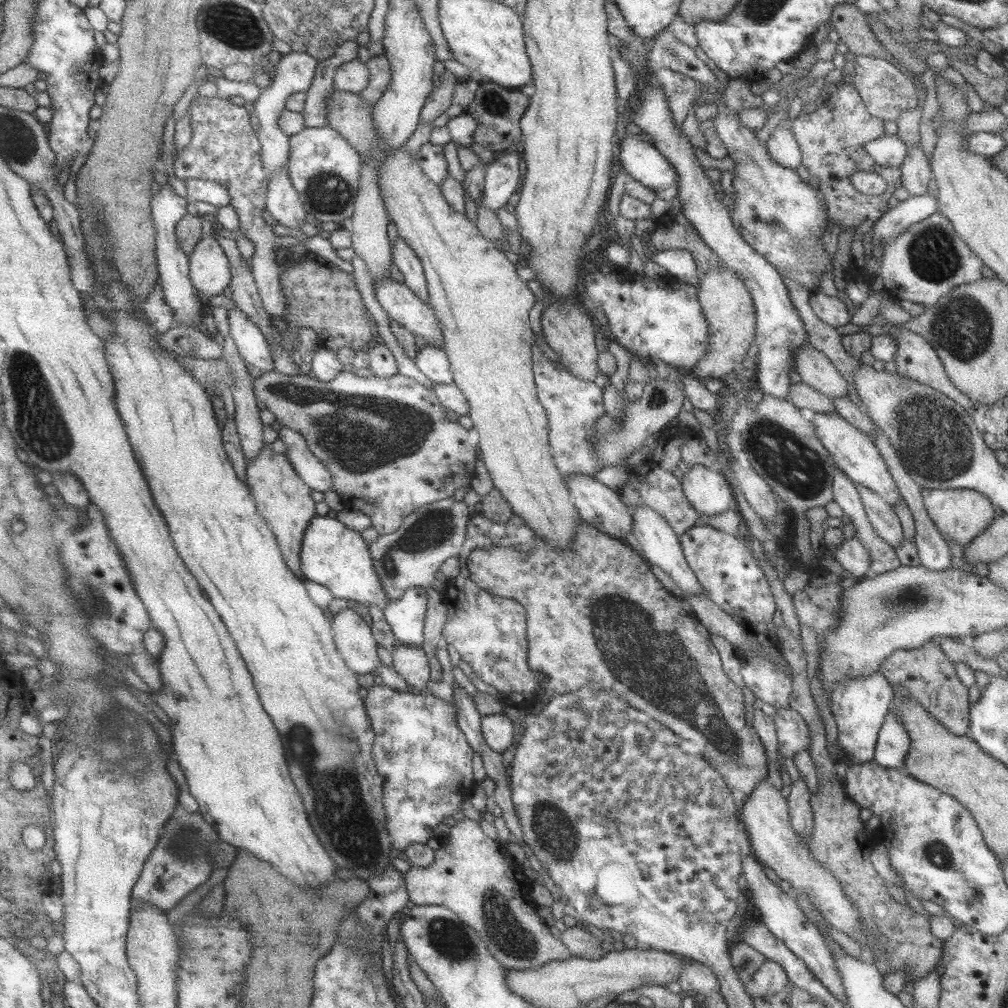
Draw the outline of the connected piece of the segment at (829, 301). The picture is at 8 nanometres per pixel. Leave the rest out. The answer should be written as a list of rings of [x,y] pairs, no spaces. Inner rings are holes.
[[[821,290],[811,291],[808,303],[812,311],[824,324],[840,327],[850,323],[847,306],[836,296],[827,296]]]

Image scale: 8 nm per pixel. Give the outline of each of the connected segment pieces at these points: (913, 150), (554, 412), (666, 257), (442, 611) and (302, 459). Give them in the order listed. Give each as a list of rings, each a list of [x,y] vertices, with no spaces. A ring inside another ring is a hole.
[[[920,145],[909,146],[900,167],[901,187],[908,196],[921,196],[927,193],[927,184],[932,180],[929,161],[923,155]]]
[[[532,341],[532,371],[536,395],[545,409],[548,420],[548,445],[557,470],[565,476],[574,474],[595,474],[604,464],[596,458],[594,444],[588,440],[590,426],[605,414],[602,405],[602,389],[593,382],[585,382],[569,374],[559,363],[551,364]]]
[[[660,250],[649,256],[651,262],[655,262],[665,268],[669,276],[675,277],[677,280],[686,285],[698,286],[698,275],[696,274],[696,266],[691,253],[688,250]]]
[[[427,587],[426,594],[428,599],[424,612],[423,640],[420,647],[430,666],[430,682],[437,682],[441,678],[442,668],[435,659],[435,648],[443,641],[441,631],[444,628],[449,605],[445,603],[443,593]]]
[[[283,427],[277,431],[277,438],[286,446],[284,455],[293,467],[295,474],[311,490],[325,492],[330,490],[332,478],[326,466],[315,458],[298,431]]]

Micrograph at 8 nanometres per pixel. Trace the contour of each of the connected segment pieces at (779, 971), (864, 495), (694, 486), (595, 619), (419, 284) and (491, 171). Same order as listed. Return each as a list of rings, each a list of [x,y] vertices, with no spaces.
[[[765,959],[765,962],[744,984],[744,992],[751,998],[753,996],[773,995],[779,993],[788,984],[790,982],[784,968],[772,960]]]
[[[854,483],[854,487],[861,499],[867,520],[873,531],[883,542],[895,548],[903,540],[900,522],[894,514],[890,504],[882,500],[878,494],[866,489],[863,485]]]
[[[692,466],[680,484],[684,497],[698,516],[717,516],[735,507],[737,498],[717,467]]]
[[[581,523],[573,534],[573,541],[569,543],[569,549],[565,549],[565,551],[555,551],[545,541],[535,538],[533,551],[529,551],[529,553],[519,553],[511,547],[499,546],[491,549],[474,549],[467,558],[466,567],[469,579],[478,588],[485,590],[488,595],[513,599],[526,610],[527,667],[537,674],[542,674],[542,678],[544,678],[544,681],[541,681],[538,686],[540,697],[548,696],[550,700],[577,688],[592,688],[611,693],[617,698],[623,699],[629,706],[645,712],[653,720],[661,722],[665,728],[669,728],[678,737],[694,742],[698,746],[699,752],[703,754],[702,757],[722,776],[729,790],[736,789],[747,796],[747,794],[751,794],[751,790],[755,788],[757,782],[767,778],[766,750],[754,729],[745,725],[741,689],[735,686],[724,673],[719,654],[710,641],[710,632],[696,618],[687,614],[688,603],[683,598],[677,598],[665,591],[651,573],[650,564],[641,555],[637,555],[629,546],[626,546],[624,542]]]
[[[400,238],[390,248],[391,260],[403,275],[403,284],[419,300],[428,303],[424,272],[417,256]]]
[[[519,152],[497,154],[486,166],[480,206],[496,211],[515,193],[519,182]]]

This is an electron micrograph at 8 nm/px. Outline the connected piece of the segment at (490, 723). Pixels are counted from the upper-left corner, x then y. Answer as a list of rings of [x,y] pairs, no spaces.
[[[499,713],[482,716],[480,729],[486,745],[500,753],[503,753],[513,740],[514,725],[509,715]]]

